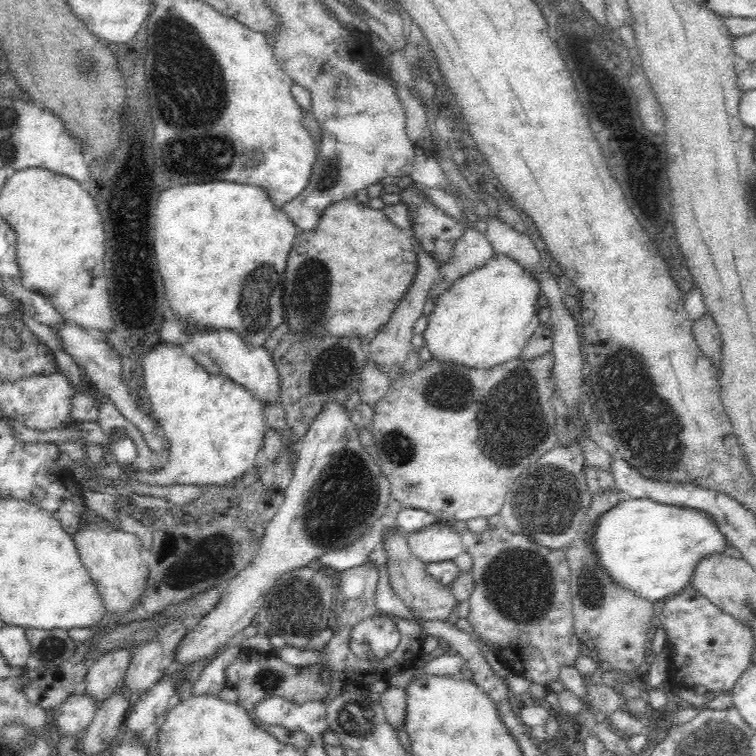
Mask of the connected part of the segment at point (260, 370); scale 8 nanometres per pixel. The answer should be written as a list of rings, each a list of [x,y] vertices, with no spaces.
[[[208,331],[207,333],[198,333],[194,335],[188,342],[185,342],[182,346],[182,351],[186,355],[192,354],[194,350],[201,350],[206,354],[209,354],[220,367],[220,370],[230,380],[236,382],[240,386],[243,386],[252,393],[257,401],[260,401],[260,405],[266,408],[268,405],[280,405],[283,406],[283,382],[275,363],[273,362],[273,352],[265,347],[256,348],[244,343],[244,340],[240,338],[240,335],[232,333],[232,331]]]

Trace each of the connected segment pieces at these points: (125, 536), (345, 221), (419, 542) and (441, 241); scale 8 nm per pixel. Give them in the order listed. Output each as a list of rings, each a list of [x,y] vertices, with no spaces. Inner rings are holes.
[[[91,508],[81,515],[76,530],[70,534],[78,556],[97,586],[104,606],[112,612],[126,612],[128,606],[140,596],[148,569],[140,539],[133,533],[122,531],[116,519],[106,518],[93,512]]]
[[[355,196],[329,205],[314,228],[300,231],[289,256],[284,280],[284,304],[288,310],[288,322],[294,330],[308,330],[314,334],[367,336],[375,333],[384,322],[388,322],[392,310],[396,308],[416,273],[416,250],[411,240],[404,235],[403,228],[390,221],[384,210],[362,204]],[[312,262],[326,262],[326,270],[306,270],[312,266]]]
[[[438,522],[410,533],[406,541],[414,556],[435,563],[453,560],[465,551],[461,536],[456,528]]]
[[[417,187],[403,192],[402,199],[402,202],[420,205],[420,212],[412,226],[419,242],[439,256],[440,260],[446,260],[454,240],[462,234],[462,224],[424,199]]]

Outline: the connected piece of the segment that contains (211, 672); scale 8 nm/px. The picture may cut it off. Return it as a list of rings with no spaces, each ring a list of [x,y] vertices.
[[[235,637],[231,644],[222,653],[208,664],[199,679],[193,686],[188,687],[188,694],[191,696],[218,696],[219,692],[226,687],[226,666],[238,655],[240,638]]]

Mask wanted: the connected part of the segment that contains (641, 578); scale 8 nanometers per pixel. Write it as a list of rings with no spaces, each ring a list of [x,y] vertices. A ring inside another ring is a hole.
[[[634,498],[616,505],[600,519],[595,532],[595,546],[603,560],[602,564],[610,571],[613,580],[652,602],[690,585],[704,558],[711,557],[712,554],[724,555],[724,550],[730,545],[733,546],[717,520],[707,510],[664,504],[651,498]]]

